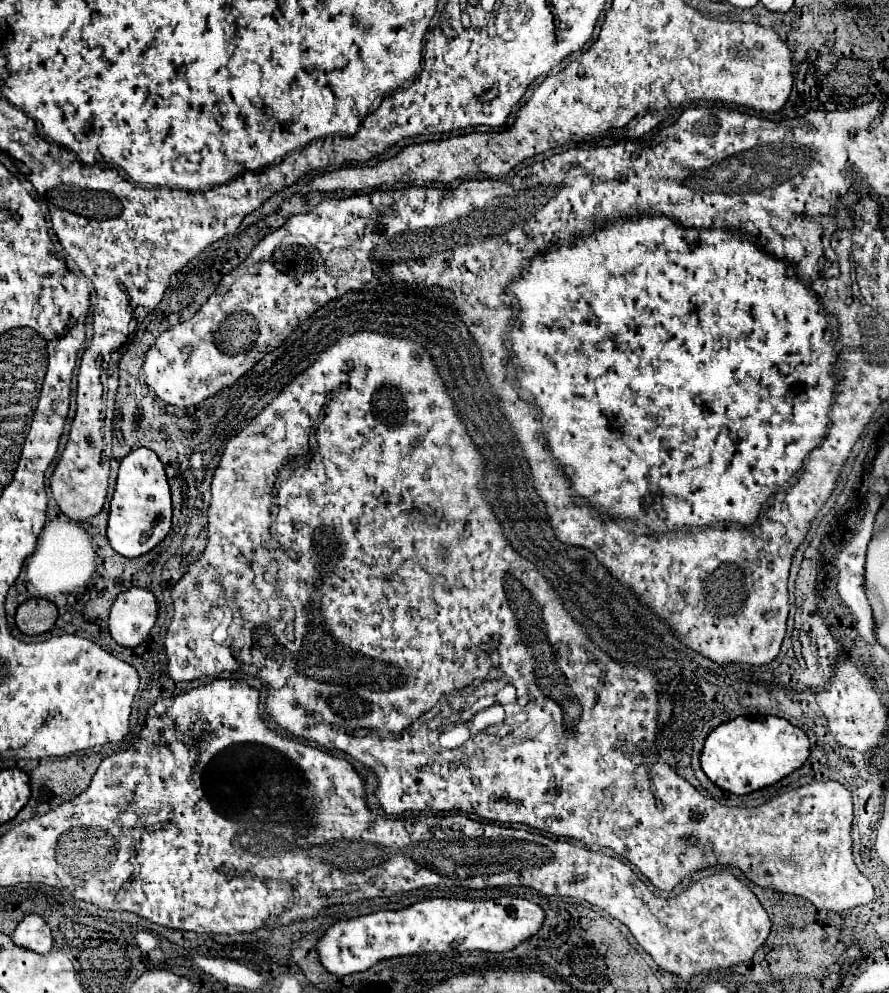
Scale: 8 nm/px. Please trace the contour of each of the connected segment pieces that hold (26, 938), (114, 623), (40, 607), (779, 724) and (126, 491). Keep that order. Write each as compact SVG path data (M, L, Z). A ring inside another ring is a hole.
M38 914L24 916L24 920L14 930L12 940L18 946L30 948L30 950L40 952L40 954L46 954L46 952L52 950L52 932L50 932L50 926Z
M128 588L110 608L110 634L120 646L134 648L148 638L156 622L156 598L150 590Z
M30 598L18 606L16 626L24 634L44 634L58 618L58 608L50 600Z
M738 716L714 728L702 748L700 764L704 774L722 790L732 794L750 794L778 782L800 768L810 754L808 736L778 716L748 718Z
M148 448L132 450L120 464L116 492L112 496L110 518L108 518L108 540L112 548L124 558L136 558L158 546L168 530L172 518L170 486L162 462L156 452Z

